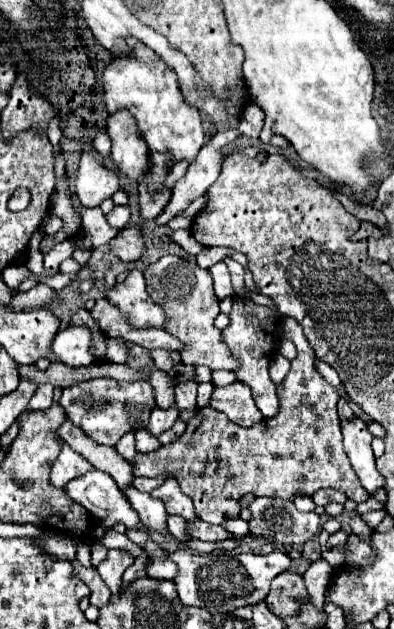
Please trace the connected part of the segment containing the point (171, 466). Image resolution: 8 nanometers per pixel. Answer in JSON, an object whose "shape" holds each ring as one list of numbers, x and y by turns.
{"shape":[[285,318,283,324,283,338,291,340,297,346,297,358,291,362,291,370,287,378,283,380,283,388,277,390,281,408,277,416,263,420,251,428,241,428,233,424,223,412,215,412,213,408,203,408,195,414,195,418,187,424,185,434,169,444,161,446,155,452,149,454,135,454,133,464,133,476,149,476,155,478,163,472,171,472,173,478,179,482,181,490,193,500,197,518,207,524,221,524,227,518,239,516,239,498,247,492,255,496,267,496,267,498,283,498,293,500,297,492,313,496,319,488,335,488,347,494,347,498,355,502,365,502,369,498,369,492,361,486,357,474,353,472,349,458,343,450,343,438,341,438,341,426,337,416,337,390,317,372,315,366,315,352,309,346,301,324,293,318]]}

